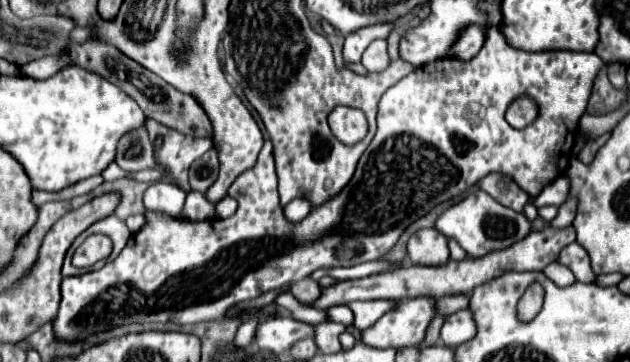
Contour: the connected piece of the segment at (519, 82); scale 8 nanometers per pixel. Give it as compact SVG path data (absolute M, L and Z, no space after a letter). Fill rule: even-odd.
M499 27L490 28L476 58L440 58L428 62L382 96L378 108L378 132L364 150L352 180L340 194L312 208L302 222L290 222L284 216L276 190L278 178L272 158L272 142L266 138L256 166L236 178L228 190L228 194L238 200L238 210L232 218L218 222L188 222L164 212L144 210L144 226L130 234L128 244L116 260L106 262L100 270L64 278L60 312L54 320L56 336L64 340L86 338L88 334L110 330L118 326L118 322L172 320L176 324L196 324L204 320L220 320L234 304L258 298L282 284L290 284L296 300L310 304L320 294L318 284L310 278L314 270L380 260L396 244L408 224L424 216L436 204L460 196L490 172L512 176L518 186L534 198L568 168L570 150L578 134L578 120L586 112L592 84L602 64L604 62L594 52L516 50L506 42ZM516 94L530 94L540 106L540 118L522 130L512 128L504 120L508 102L512 102ZM266 266L278 272L276 278L258 278L258 272Z

